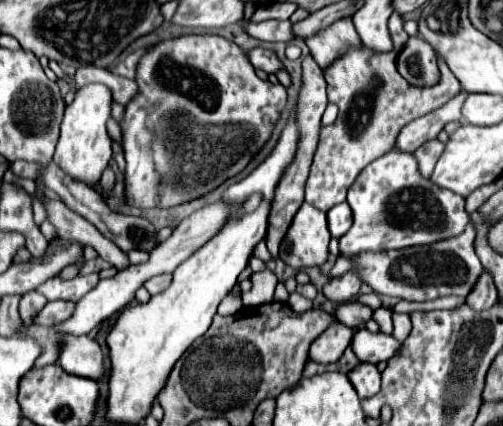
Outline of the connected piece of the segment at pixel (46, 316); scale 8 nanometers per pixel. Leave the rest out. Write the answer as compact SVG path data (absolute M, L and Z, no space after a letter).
M50 301L46 303L36 315L34 315L34 325L50 325L50 323L58 323L62 319L70 317L70 311L74 309L72 301Z

